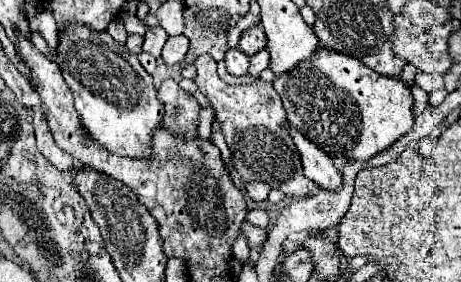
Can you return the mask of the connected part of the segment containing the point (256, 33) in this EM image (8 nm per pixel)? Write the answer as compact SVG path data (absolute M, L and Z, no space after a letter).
M254 26L246 32L242 32L238 48L248 56L254 56L258 50L264 50L266 48L266 34L264 34L262 26Z

